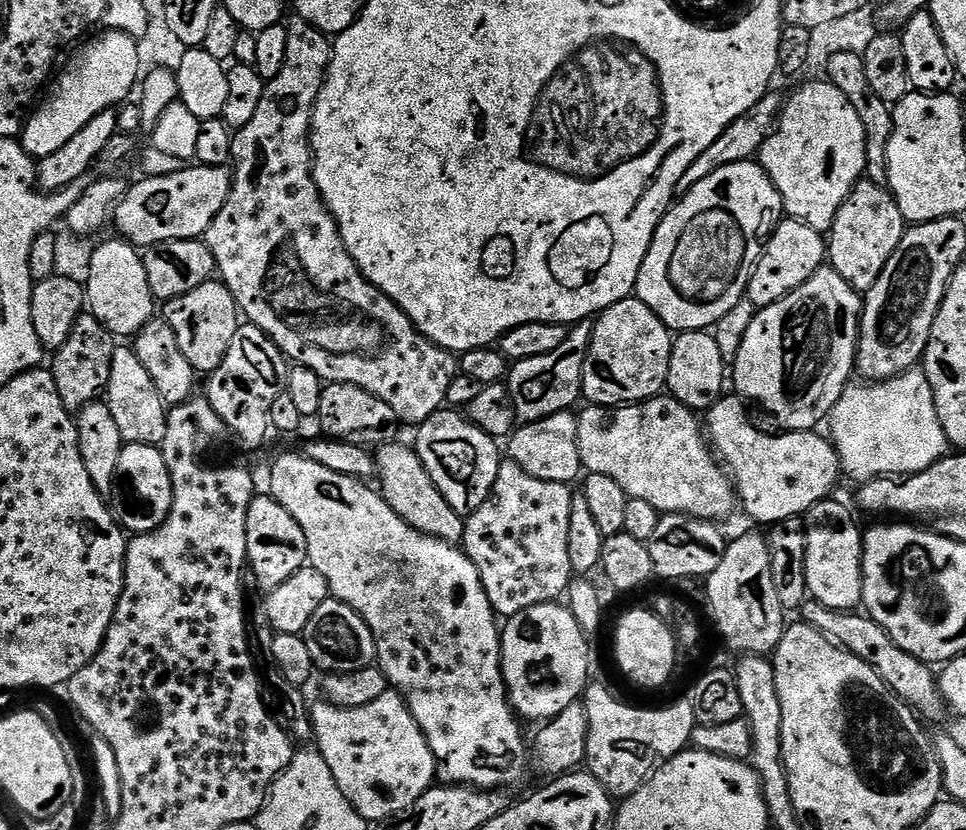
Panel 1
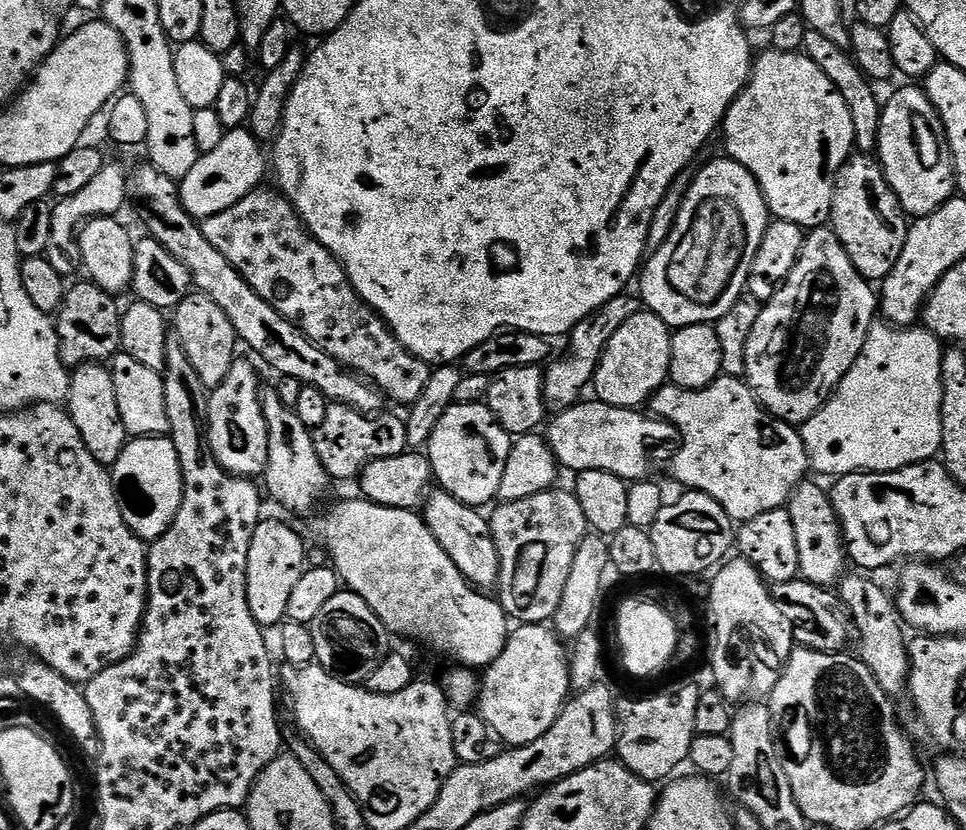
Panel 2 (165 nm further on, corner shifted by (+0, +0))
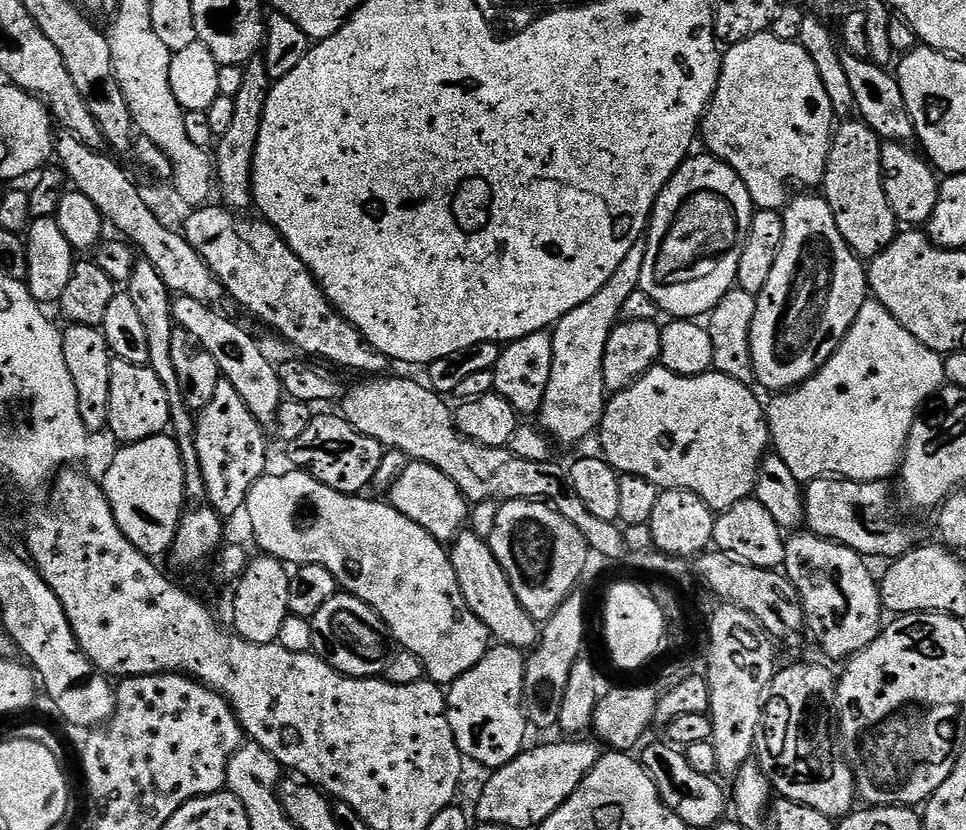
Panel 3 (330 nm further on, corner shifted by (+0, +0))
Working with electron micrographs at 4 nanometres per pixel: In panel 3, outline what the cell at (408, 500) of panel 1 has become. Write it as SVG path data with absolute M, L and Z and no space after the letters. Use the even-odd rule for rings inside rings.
M465 530L451 545L450 555L462 598L466 598L466 606L470 606L470 610L474 610L478 619L487 626L489 637L511 648L535 649L540 643L541 625L520 605L506 570L502 570L498 558L492 553L491 543L475 530Z

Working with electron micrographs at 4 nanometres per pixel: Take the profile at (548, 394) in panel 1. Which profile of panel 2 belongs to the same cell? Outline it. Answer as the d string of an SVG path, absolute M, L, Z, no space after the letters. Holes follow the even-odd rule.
M621 294L610 298L610 302L603 304L597 312L592 312L582 322L578 322L570 333L568 344L568 356L561 360L553 359L544 368L544 406L549 413L555 414L572 408L575 404L581 403L584 387L593 383L596 368L600 365L602 354L614 338L614 330L626 322L626 318L634 318L634 314L642 311L642 304L635 295ZM572 340L572 341L571 341ZM553 363L553 364L552 364ZM552 364L552 365L551 365Z

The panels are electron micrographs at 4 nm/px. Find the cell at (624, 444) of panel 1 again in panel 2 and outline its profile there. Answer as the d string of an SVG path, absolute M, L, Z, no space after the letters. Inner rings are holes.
M592 398L590 402L575 404L564 412L555 413L547 421L546 439L552 447L552 453L556 456L556 463L561 469L569 468L572 474L579 474L586 470L606 470L625 482L643 480L649 475L648 467L652 464L652 448L660 448L677 439L678 433L666 420L653 418L643 411L631 408L619 408L609 404L601 404L599 400Z

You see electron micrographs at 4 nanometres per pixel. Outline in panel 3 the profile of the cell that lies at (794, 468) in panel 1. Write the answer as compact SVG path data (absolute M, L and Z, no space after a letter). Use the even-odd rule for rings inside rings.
M663 366L651 368L638 382L634 382L626 390L615 393L607 401L604 409L604 420L598 429L600 444L604 447L603 459L607 460L617 472L625 476L646 478L655 488L661 490L677 488L679 492L693 492L698 498L702 498L702 502L708 504L713 513L719 514L726 511L727 508L733 508L735 504L749 499L760 475L760 464L770 452L766 408L763 403L760 405L759 398L752 391L753 389L749 385L738 382L734 378L715 370L703 372L700 376L679 376Z

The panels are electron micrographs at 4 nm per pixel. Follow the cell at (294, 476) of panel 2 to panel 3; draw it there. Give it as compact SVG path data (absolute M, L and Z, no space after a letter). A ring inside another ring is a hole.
M176 296L172 301L173 321L190 334L194 334L194 338L200 340L200 345L210 354L214 354L214 362L218 362L223 379L230 386L234 386L238 394L242 394L242 402L246 402L254 418L259 420L261 425L271 425L276 411L286 399L277 365L268 361L267 354L256 345L255 338L242 325L235 324L230 317L216 311L220 310L189 296Z

